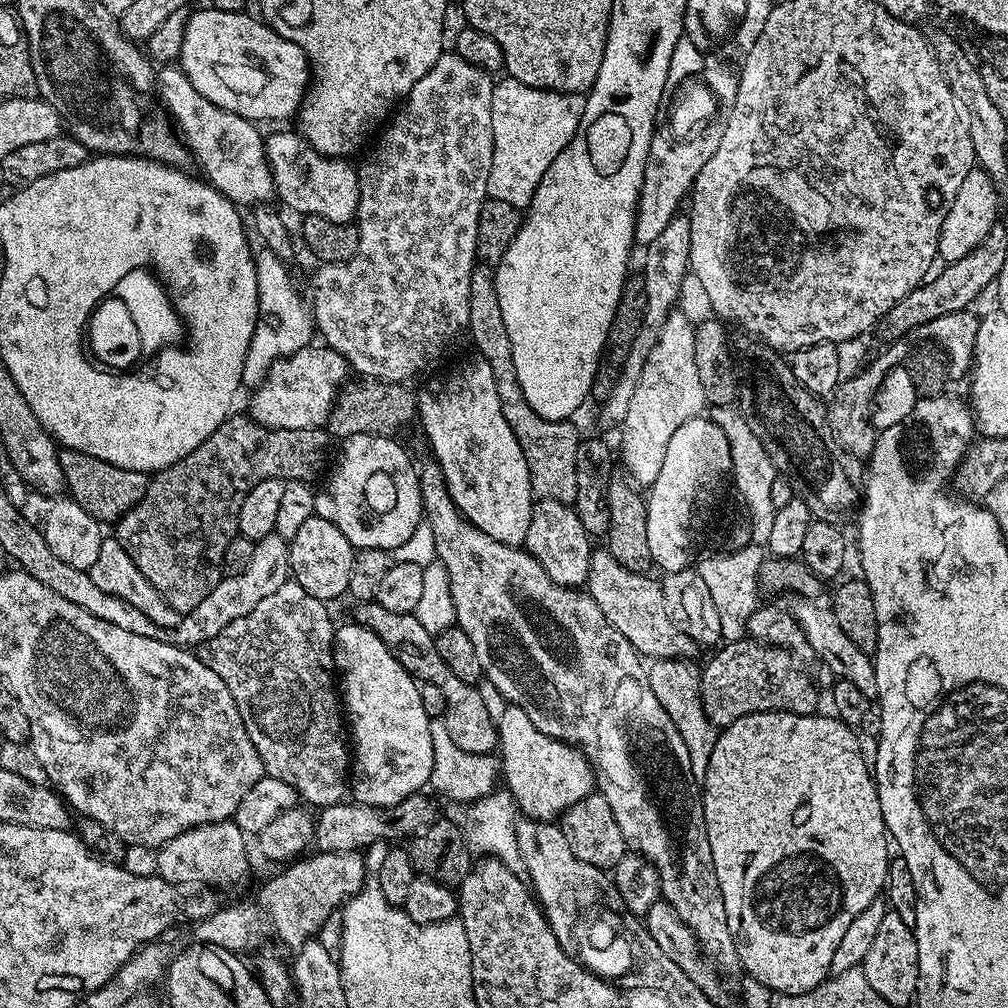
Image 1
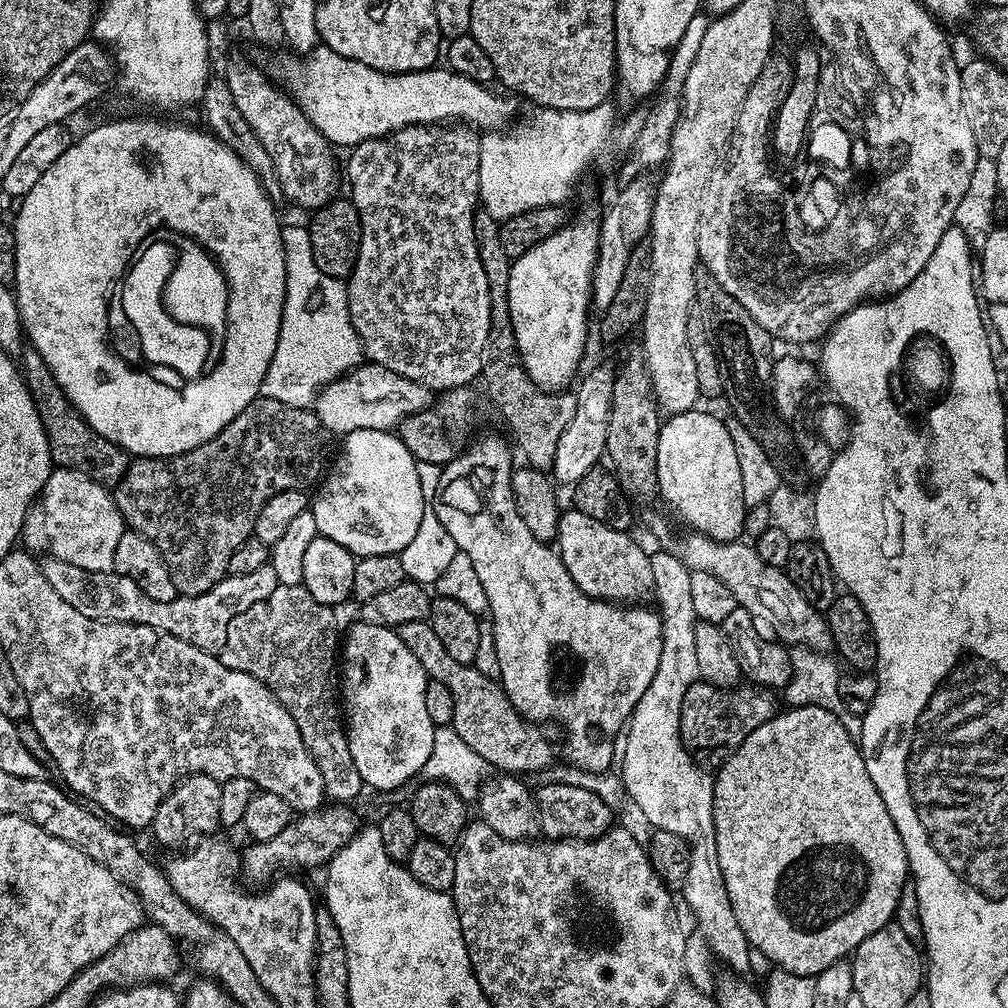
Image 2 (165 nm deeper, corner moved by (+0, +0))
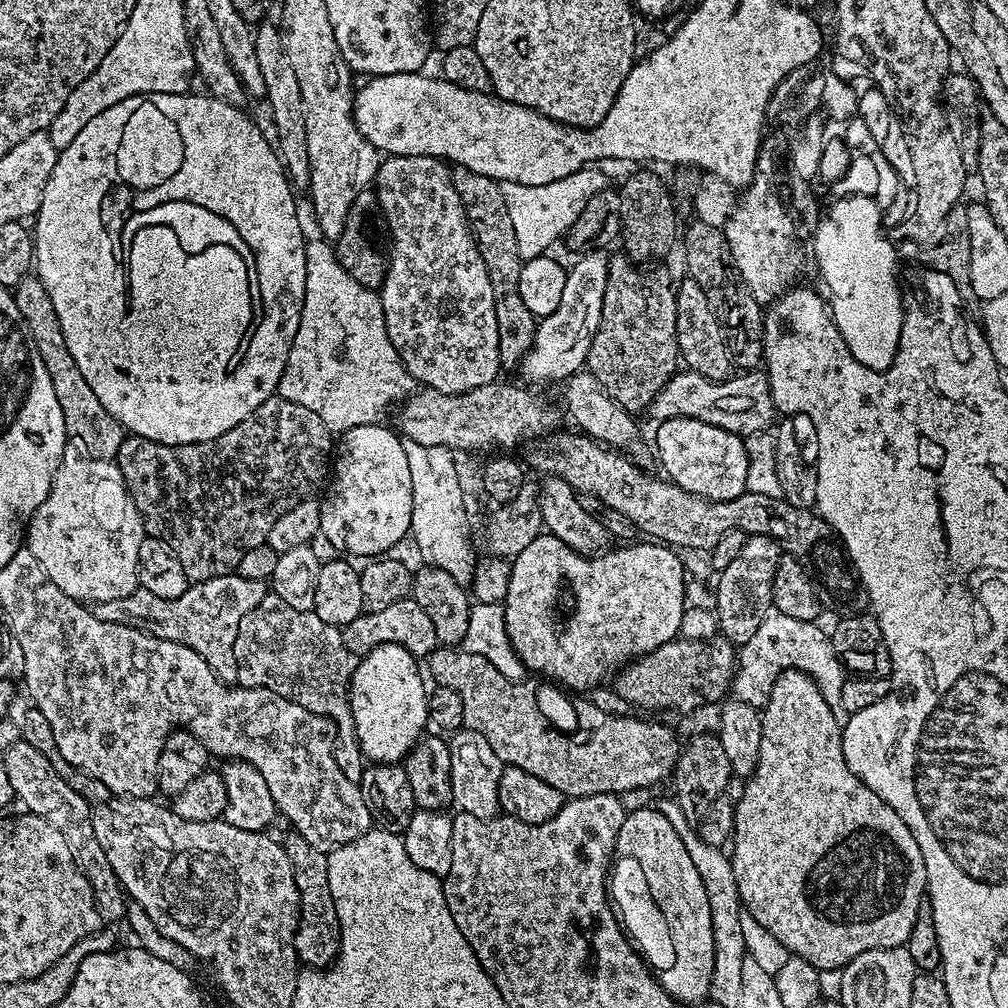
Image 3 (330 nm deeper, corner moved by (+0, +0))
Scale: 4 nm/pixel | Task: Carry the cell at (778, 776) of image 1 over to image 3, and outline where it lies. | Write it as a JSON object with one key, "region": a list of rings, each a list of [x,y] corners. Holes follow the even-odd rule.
{"region":[[[784,672],[778,682],[774,682],[772,693],[768,695],[762,708],[762,746],[758,754],[758,766],[754,774],[747,777],[744,793],[740,801],[735,801],[732,838],[730,841],[730,857],[734,879],[737,882],[738,894],[743,911],[754,916],[778,941],[782,942],[789,954],[810,962],[817,970],[836,968],[842,970],[858,954],[866,954],[866,950],[882,950],[883,948],[903,948],[910,938],[910,929],[914,926],[914,918],[918,918],[918,906],[928,891],[928,871],[922,858],[922,850],[910,834],[910,829],[902,818],[870,786],[866,786],[852,773],[842,750],[842,724],[830,714],[830,706],[826,706],[826,698],[818,690],[818,686],[804,672]]]}

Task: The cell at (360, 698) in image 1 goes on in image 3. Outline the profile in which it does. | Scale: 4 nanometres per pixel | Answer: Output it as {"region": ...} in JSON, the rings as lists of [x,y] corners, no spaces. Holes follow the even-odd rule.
{"region":[[[379,644],[355,661],[348,686],[354,730],[365,761],[398,764],[428,728],[428,693],[417,657],[397,644]]]}

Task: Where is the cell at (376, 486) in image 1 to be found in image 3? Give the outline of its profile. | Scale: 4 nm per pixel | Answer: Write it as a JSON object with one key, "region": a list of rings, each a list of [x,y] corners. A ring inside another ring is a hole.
{"region":[[[359,424],[342,433],[328,493],[326,488],[320,500],[320,536],[334,547],[363,558],[391,553],[388,551],[403,536],[405,539],[412,527],[410,462],[406,462],[404,440],[382,425]]]}

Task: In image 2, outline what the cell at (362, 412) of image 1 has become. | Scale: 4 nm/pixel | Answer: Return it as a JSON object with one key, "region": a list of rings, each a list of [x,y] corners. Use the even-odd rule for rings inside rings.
{"region":[[[471,387],[447,389],[444,396],[431,406],[407,416],[398,426],[401,442],[410,450],[410,454],[421,464],[439,464],[441,466],[458,458],[469,447],[468,435],[472,432],[472,415],[476,412],[476,400],[472,397]]]}

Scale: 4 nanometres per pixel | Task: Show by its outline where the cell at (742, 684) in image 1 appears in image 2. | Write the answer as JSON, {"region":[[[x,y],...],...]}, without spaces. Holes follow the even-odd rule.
{"region":[[[697,682],[691,684],[682,698],[680,711],[680,740],[689,756],[697,761],[712,759],[723,761],[758,726],[775,716],[778,711],[778,696],[767,686],[744,688],[737,686],[731,690],[715,688],[713,684]]]}

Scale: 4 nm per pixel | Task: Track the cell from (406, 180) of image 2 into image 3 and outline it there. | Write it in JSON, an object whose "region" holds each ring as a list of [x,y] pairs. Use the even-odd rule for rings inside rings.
{"region":[[[388,156],[380,161],[374,191],[380,203],[380,211],[384,213],[386,232],[390,237],[390,255],[386,260],[384,281],[380,283],[378,295],[382,302],[382,314],[386,318],[386,334],[390,334],[390,342],[394,342],[394,350],[398,350],[404,369],[411,374],[417,385],[446,394],[469,392],[478,386],[493,383],[499,377],[496,375],[502,372],[498,354],[498,318],[494,318],[494,289],[490,287],[490,274],[486,274],[486,262],[482,262],[482,254],[478,254],[476,240],[468,230],[464,203],[458,198],[458,190],[454,190],[449,165],[436,156]]]}

